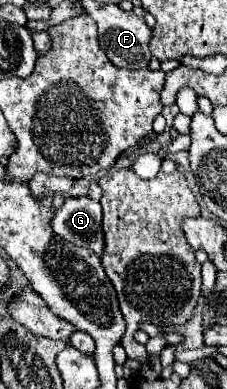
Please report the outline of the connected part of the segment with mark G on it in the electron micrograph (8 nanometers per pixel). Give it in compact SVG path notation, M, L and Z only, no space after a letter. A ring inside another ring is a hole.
M69 197L51 221L53 231L77 247L91 249L101 255L103 229L101 205L89 197Z

